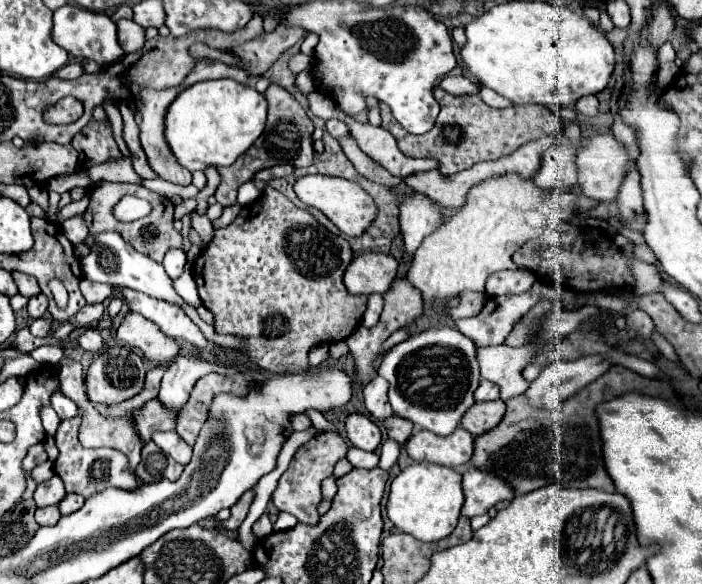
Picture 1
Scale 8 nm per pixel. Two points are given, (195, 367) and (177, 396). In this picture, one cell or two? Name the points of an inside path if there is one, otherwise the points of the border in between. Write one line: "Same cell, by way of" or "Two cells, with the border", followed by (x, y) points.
Same cell, by way of (177, 393)

